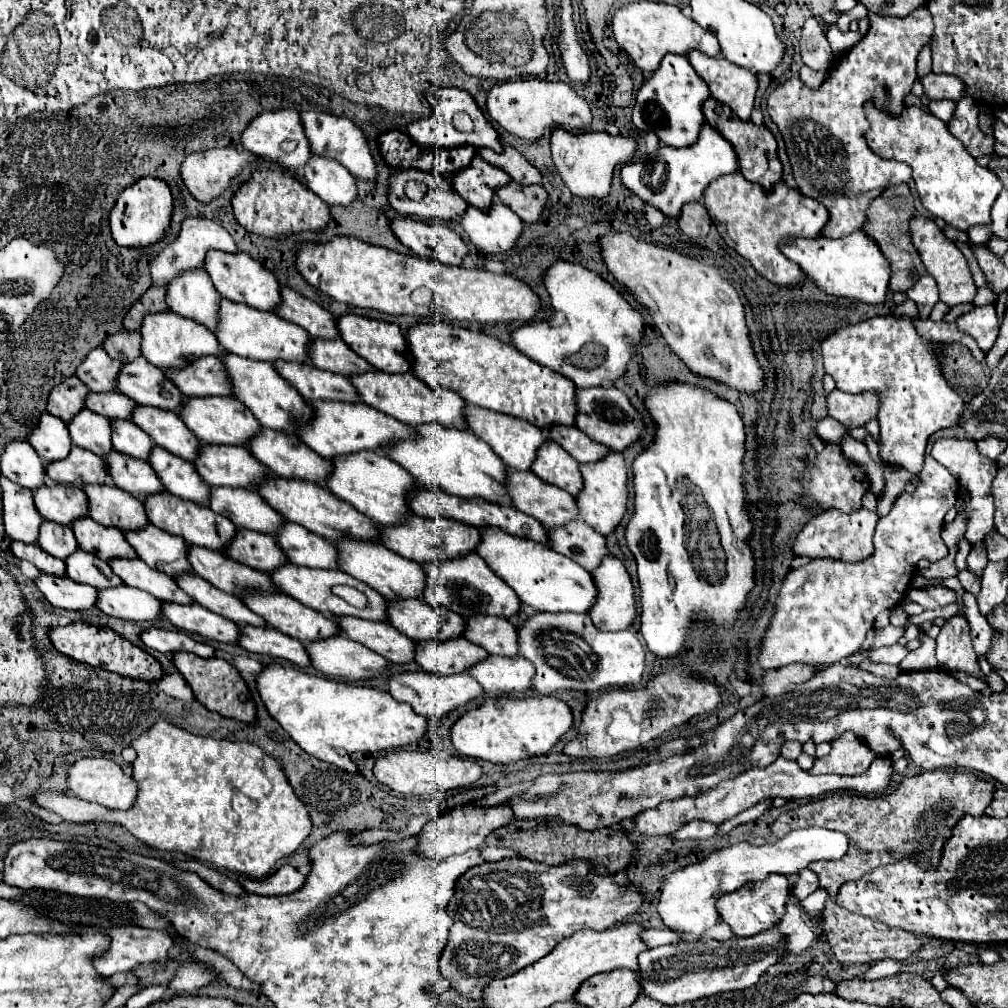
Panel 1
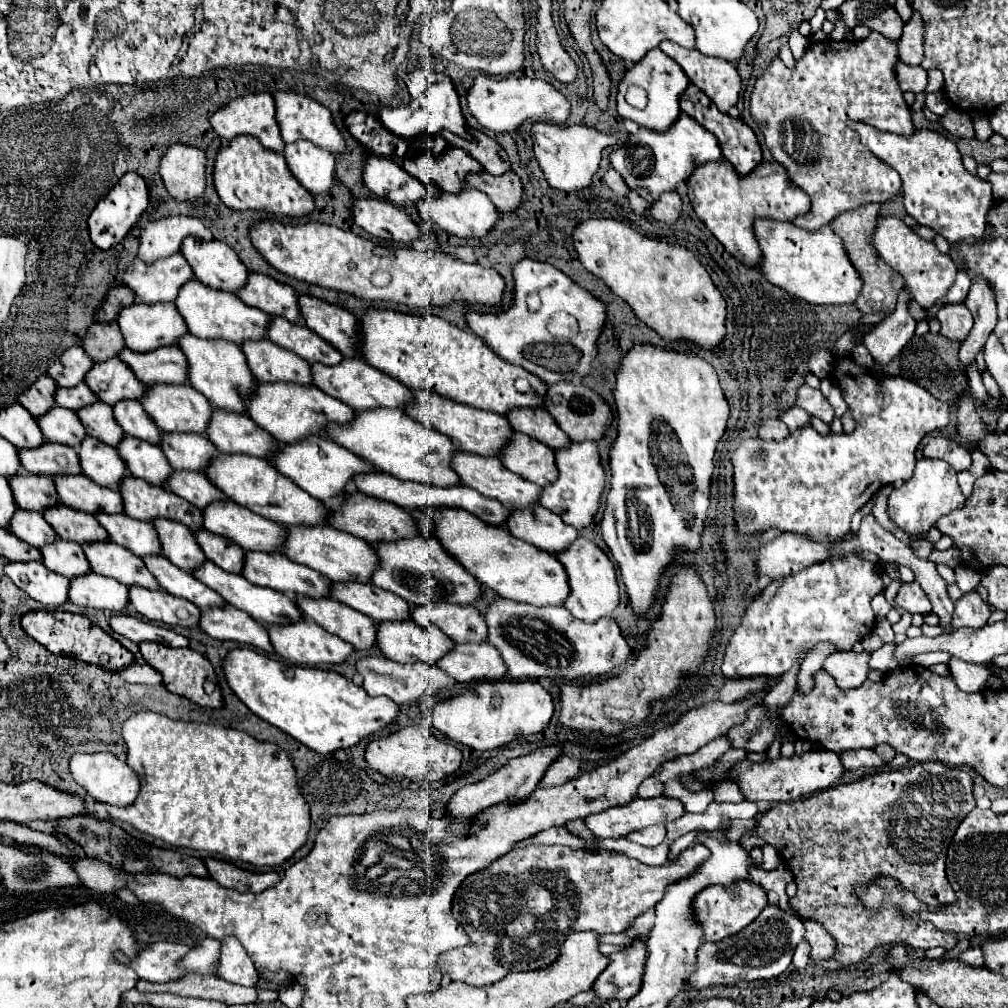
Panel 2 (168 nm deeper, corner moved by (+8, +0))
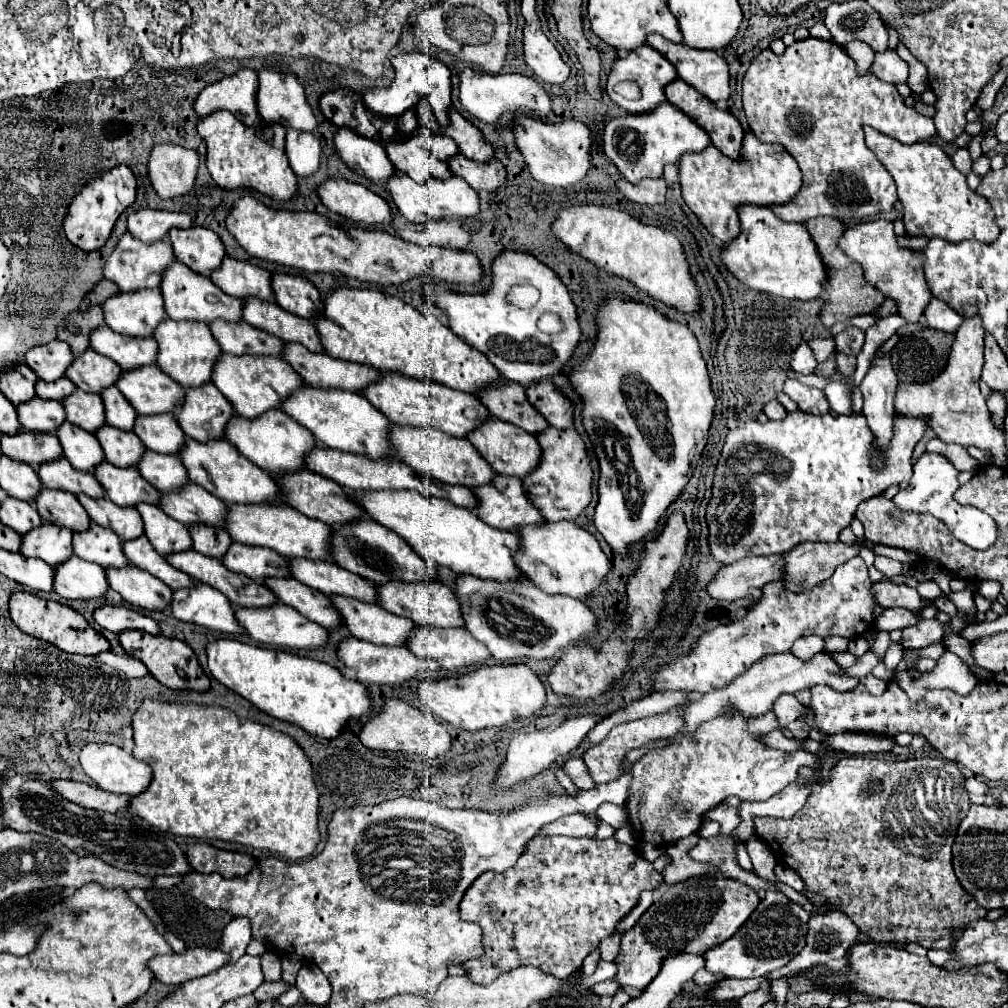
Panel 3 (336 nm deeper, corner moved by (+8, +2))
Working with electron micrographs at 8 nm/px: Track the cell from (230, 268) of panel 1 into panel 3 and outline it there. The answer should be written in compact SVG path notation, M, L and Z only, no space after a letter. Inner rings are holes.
M171 228L167 236L171 240L175 258L203 276L209 276L211 270L219 268L225 256L223 242L209 228Z

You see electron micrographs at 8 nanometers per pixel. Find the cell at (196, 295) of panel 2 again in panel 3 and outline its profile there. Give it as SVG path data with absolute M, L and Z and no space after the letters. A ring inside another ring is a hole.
M179 260L171 262L163 270L159 288L161 288L161 294L163 294L163 302L165 302L165 312L173 320L195 320L195 322L205 322L205 324L211 324L217 318L227 320L227 322L239 322L241 320L241 308L243 308L243 304L241 304L239 298L227 296L207 276L201 276L201 274L193 272L191 268L183 266L183 262L179 262ZM207 294L219 296L219 302L215 302L215 304L207 302Z

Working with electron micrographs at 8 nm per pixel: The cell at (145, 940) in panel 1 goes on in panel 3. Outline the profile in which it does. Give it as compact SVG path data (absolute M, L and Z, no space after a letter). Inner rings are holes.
M189 948L185 954L171 954L171 956L155 956L149 962L155 978L181 986L187 980L207 976L229 962L229 956L223 950L215 948Z

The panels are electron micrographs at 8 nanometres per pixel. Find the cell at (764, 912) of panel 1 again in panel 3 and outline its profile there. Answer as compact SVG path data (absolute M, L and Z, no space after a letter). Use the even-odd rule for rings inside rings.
M693 876L667 886L659 900L655 900L637 920L637 924L621 936L621 948L615 960L619 972L615 980L621 986L645 990L661 970L667 956L685 952L703 956L713 946L729 940L753 914L757 904L757 894L747 884L731 878Z

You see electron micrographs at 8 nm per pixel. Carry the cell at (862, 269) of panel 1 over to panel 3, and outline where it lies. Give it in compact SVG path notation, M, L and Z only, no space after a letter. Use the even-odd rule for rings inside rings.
M749 204L739 206L739 222L741 232L737 238L733 238L721 248L721 262L741 284L757 292L767 292L791 300L811 300L823 296L823 282L827 280L827 270L823 268L823 262L819 262L819 252L815 252L815 244L807 236L803 224L783 222L767 206L749 206Z

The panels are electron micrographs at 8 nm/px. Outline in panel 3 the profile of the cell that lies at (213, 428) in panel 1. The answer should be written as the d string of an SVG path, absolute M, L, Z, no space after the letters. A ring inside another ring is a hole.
M153 364L123 370L115 380L115 386L137 414L175 412L183 402L183 388Z

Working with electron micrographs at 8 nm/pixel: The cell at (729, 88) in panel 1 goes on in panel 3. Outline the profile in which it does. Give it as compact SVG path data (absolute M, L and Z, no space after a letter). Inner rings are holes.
M649 34L647 36L647 44L651 48L655 48L657 52L661 52L677 70L677 76L687 82L689 86L693 86L695 90L699 90L703 96L707 96L709 100L713 102L719 102L719 100L729 100L729 94L731 94L731 88L729 88L729 68L727 68L727 62L723 60L721 54L717 54L715 50L697 50L697 48L691 48L687 44L675 44L659 34Z

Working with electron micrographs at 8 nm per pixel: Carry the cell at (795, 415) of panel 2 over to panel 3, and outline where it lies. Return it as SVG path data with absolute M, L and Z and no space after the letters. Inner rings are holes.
M777 400L767 402L767 404L763 406L763 412L767 414L767 418L769 418L769 420L783 420L783 416L787 416L785 408L783 408Z

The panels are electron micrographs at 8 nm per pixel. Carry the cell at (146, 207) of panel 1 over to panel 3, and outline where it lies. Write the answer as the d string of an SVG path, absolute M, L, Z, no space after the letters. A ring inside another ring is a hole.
M119 164L119 166L113 166L111 170L103 172L99 176L99 180L91 180L87 186L81 188L81 192L77 192L73 196L73 200L67 208L65 220L63 220L63 232L65 232L67 240L73 246L87 250L87 252L101 248L107 242L115 220L127 206L131 206L135 202L135 196L137 196L137 182L135 182L133 172L127 166Z

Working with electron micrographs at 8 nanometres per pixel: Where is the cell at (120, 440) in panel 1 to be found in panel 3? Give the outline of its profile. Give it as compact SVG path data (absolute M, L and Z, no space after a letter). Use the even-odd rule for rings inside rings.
M77 388L63 400L63 408L67 420L87 432L95 432L95 428L101 428L105 424L103 402L99 400L99 394L83 392Z

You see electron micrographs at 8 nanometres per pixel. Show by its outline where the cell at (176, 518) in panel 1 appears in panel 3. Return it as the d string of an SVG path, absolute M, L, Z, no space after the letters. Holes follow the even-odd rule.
M103 460L95 466L95 478L103 486L107 498L117 506L135 506L139 502L157 504L159 490L139 476L137 468L119 468Z

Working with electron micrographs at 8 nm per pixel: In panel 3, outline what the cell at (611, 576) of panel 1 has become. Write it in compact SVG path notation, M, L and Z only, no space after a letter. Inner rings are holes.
M545 522L545 524L537 524L537 526L517 526L517 536L521 542L521 550L515 552L515 566L527 574L535 584L539 584L539 588L543 588L543 592L559 592L559 594L567 594L571 598L579 598L585 600L605 578L605 574L609 572L609 558L603 554L599 542L583 528L579 528L575 522Z

